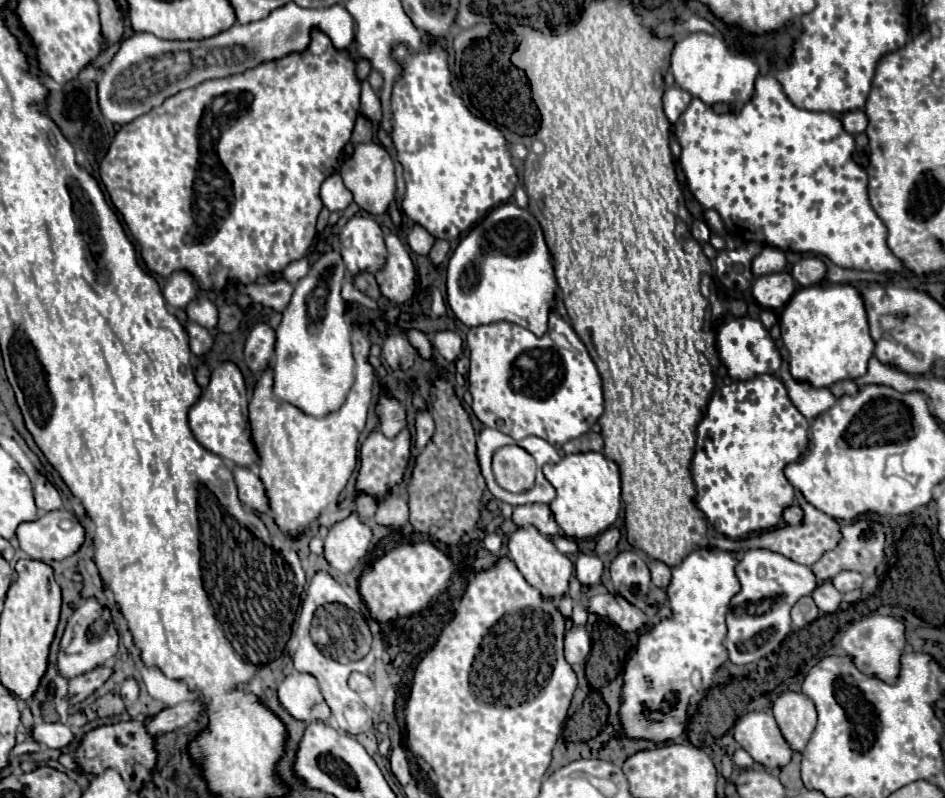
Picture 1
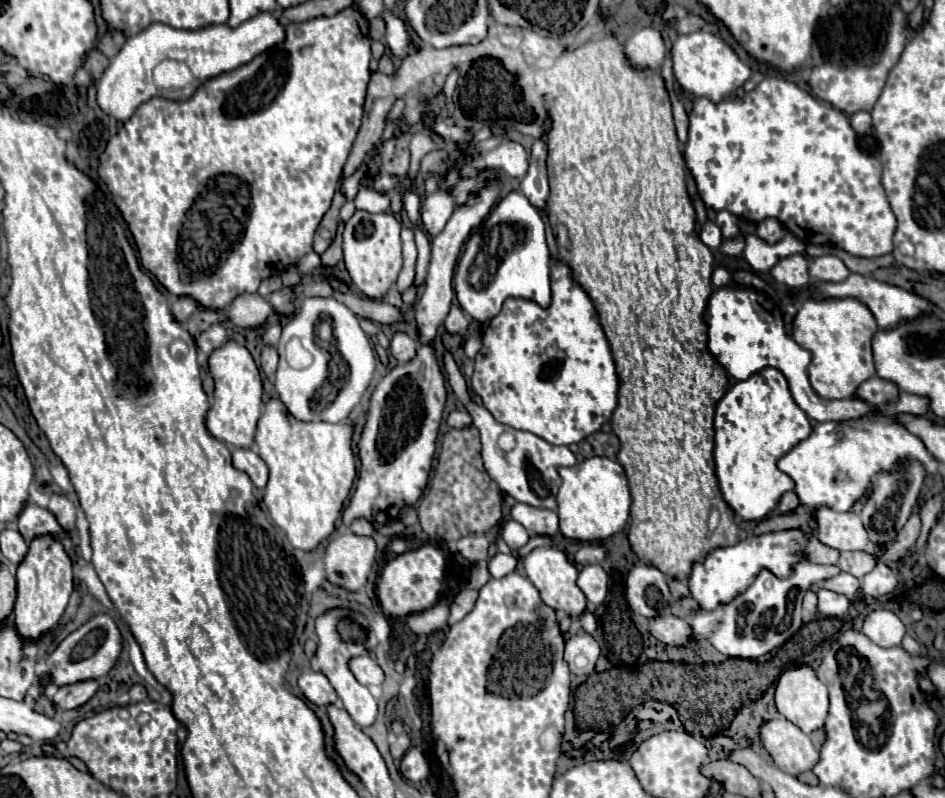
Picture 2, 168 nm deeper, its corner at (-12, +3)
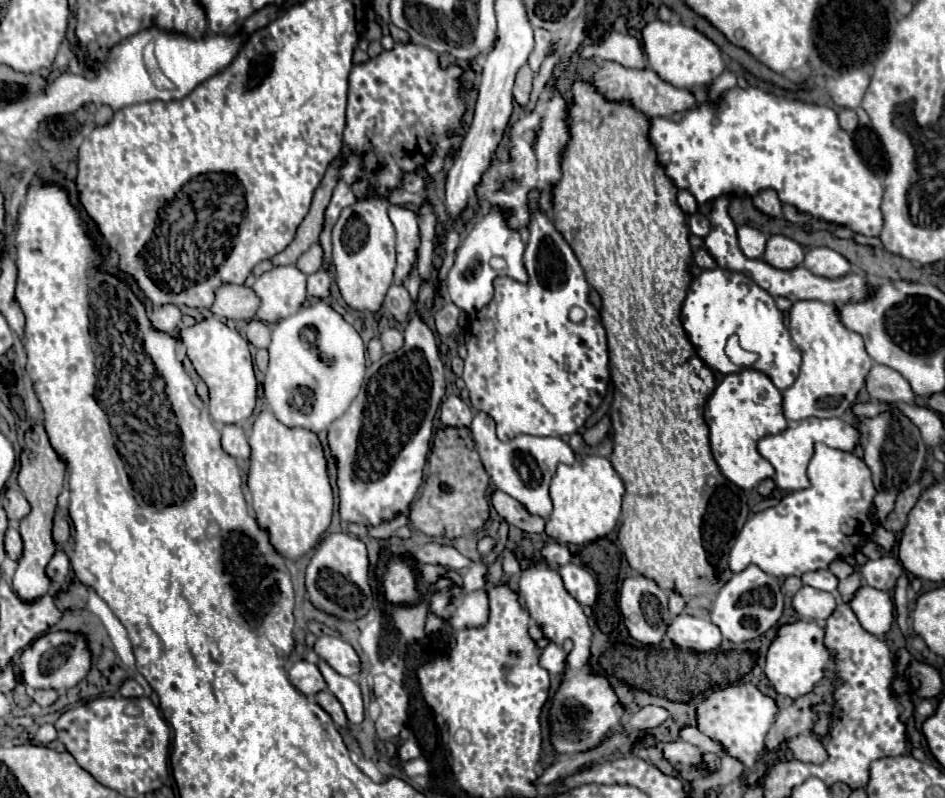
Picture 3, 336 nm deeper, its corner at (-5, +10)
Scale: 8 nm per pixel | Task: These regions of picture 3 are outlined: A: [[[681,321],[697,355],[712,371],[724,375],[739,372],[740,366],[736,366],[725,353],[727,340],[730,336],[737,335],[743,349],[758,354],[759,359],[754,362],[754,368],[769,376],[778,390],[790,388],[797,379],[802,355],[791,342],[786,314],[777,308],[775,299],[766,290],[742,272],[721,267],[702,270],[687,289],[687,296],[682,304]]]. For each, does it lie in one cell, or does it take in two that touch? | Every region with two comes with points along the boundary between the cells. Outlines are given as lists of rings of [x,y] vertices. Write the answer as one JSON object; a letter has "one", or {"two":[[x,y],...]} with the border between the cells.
{"A":"one"}

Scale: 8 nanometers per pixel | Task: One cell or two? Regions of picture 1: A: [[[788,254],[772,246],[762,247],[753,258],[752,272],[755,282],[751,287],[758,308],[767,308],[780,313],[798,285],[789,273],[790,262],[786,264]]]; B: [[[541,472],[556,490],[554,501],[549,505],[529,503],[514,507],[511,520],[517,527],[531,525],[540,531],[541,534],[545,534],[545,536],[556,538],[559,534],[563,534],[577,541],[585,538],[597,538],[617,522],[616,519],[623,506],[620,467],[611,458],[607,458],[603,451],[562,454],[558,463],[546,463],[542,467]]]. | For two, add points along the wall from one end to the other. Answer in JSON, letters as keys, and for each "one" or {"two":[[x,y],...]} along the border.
{"A":{"two":[[787,270],[777,273],[765,273],[755,277]]},"B":{"two":[[549,505],[554,519],[561,533]]}}

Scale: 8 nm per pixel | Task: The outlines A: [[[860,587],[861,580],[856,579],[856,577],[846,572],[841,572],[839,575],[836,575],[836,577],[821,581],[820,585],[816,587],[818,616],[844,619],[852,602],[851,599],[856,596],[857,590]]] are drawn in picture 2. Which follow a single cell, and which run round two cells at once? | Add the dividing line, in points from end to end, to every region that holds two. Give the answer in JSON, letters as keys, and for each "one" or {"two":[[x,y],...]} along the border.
{"A":{"two":[[819,586],[839,594],[844,594],[850,599]]}}

